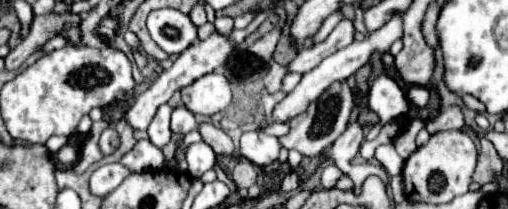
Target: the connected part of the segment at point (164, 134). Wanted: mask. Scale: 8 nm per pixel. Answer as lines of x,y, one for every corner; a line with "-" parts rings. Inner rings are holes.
161,105
157,115
153,117
149,129
147,129
149,131
149,139
153,141
153,145
163,147
163,145
167,145
167,141
171,141
169,119
171,119
171,107
169,105

